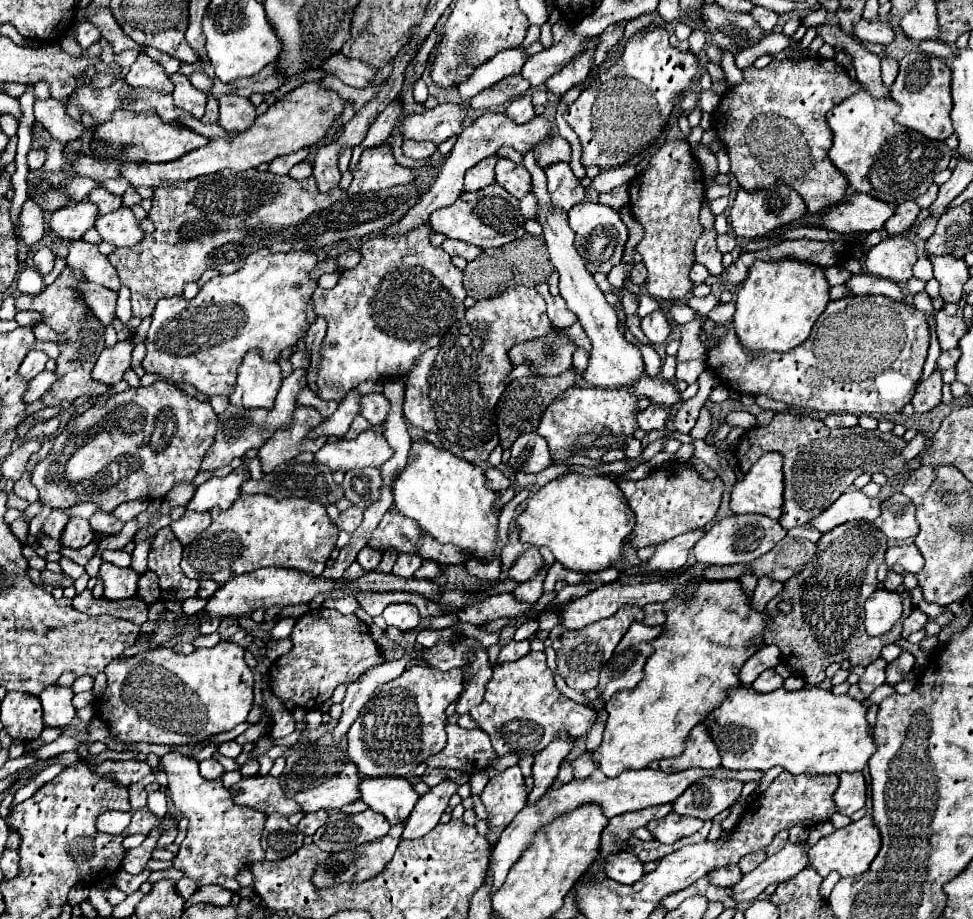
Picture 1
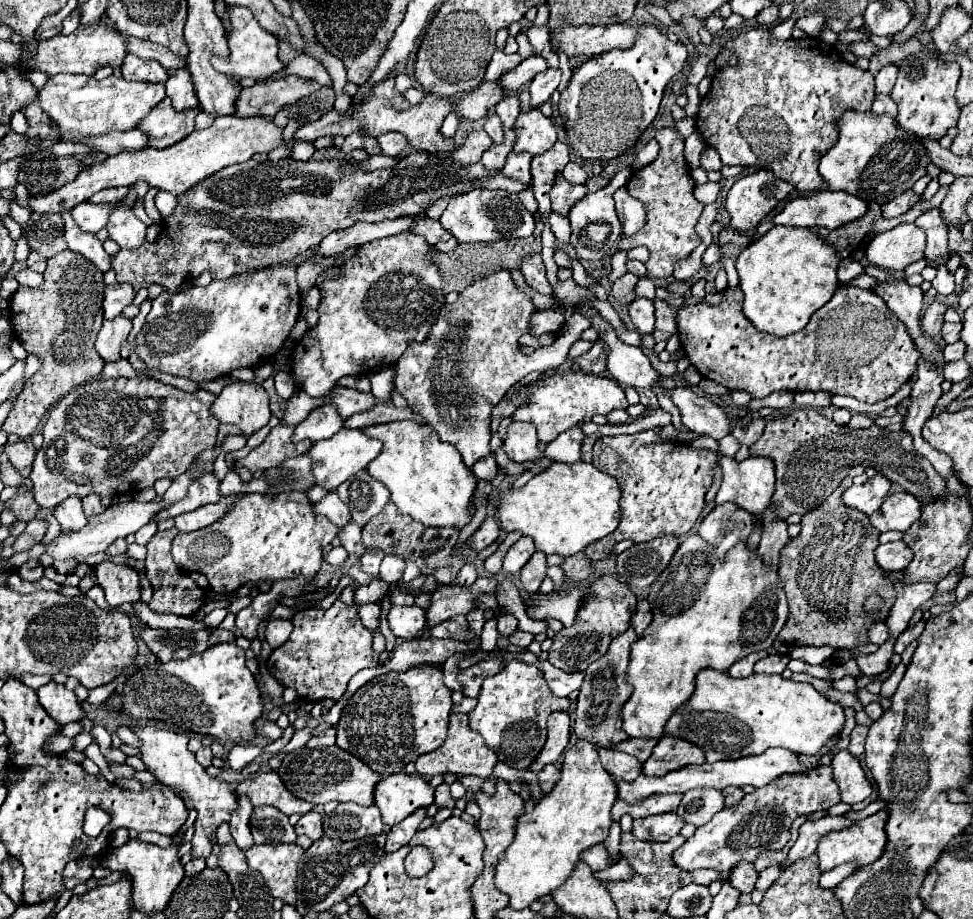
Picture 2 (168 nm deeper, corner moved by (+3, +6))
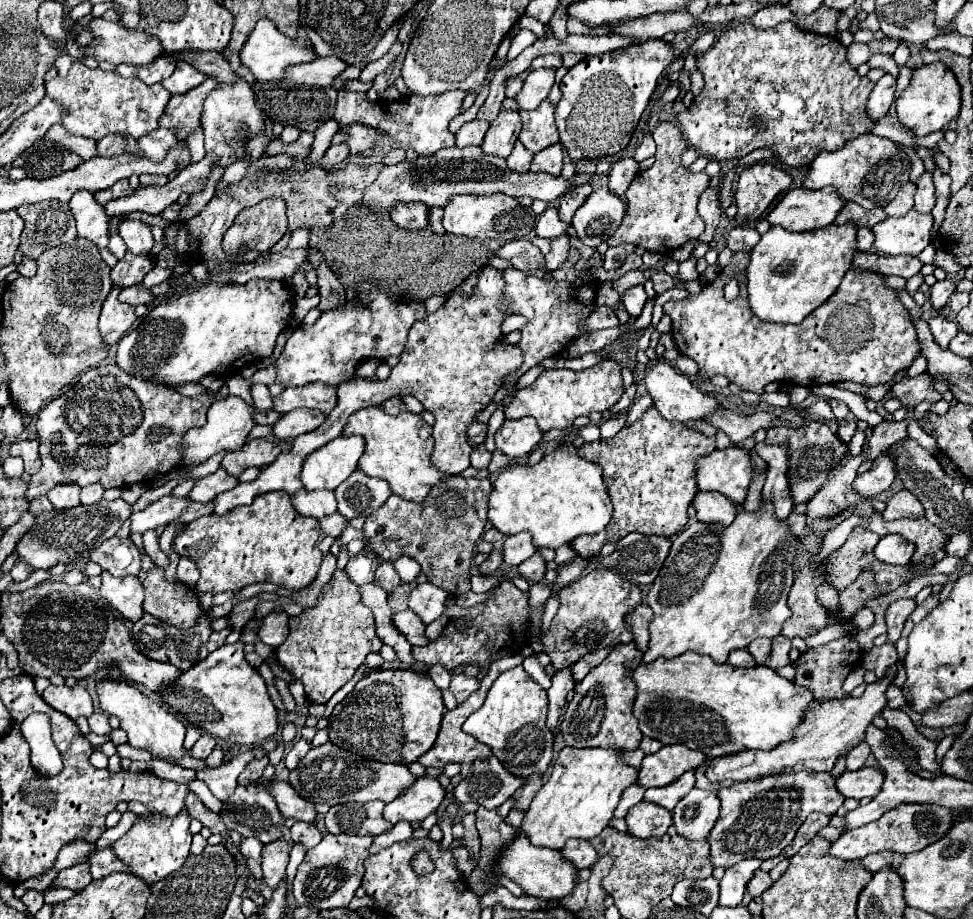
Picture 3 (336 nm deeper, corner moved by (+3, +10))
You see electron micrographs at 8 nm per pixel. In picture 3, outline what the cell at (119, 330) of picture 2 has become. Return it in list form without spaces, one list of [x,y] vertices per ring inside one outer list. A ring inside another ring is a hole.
[[[113,286],[113,290],[109,292],[109,296],[103,302],[103,310],[101,310],[101,318],[99,318],[99,330],[101,330],[103,342],[109,346],[117,344],[125,336],[125,332],[133,326],[133,322],[137,320],[135,308],[119,302],[119,298],[117,298],[119,292],[121,292],[121,286]]]

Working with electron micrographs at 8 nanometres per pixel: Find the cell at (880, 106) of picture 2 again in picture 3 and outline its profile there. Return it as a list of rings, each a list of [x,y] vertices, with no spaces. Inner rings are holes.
[[[885,116],[883,120],[879,120],[879,122],[873,126],[871,132],[877,134],[877,136],[883,136],[883,138],[889,138],[889,140],[893,140],[893,142],[901,142],[901,144],[907,144],[907,146],[911,146],[911,148],[917,148],[917,146],[915,146],[915,134],[913,134],[911,130],[895,124],[895,122],[889,120],[887,116]]]

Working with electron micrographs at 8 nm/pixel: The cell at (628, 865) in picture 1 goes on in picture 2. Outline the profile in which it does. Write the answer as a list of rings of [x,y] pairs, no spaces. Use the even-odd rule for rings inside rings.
[[[597,844],[597,846],[581,852],[581,860],[585,860],[595,872],[597,872],[597,870],[605,870],[605,868],[609,868],[611,864],[615,864],[613,858],[609,856],[605,844]]]

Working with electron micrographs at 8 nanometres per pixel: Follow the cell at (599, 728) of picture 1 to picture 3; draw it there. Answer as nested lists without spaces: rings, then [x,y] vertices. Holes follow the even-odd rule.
[[[569,748],[559,752],[553,772],[541,786],[525,814],[521,830],[531,844],[545,848],[563,848],[569,838],[595,838],[613,818],[625,788],[637,782],[637,768],[625,764],[617,748]]]

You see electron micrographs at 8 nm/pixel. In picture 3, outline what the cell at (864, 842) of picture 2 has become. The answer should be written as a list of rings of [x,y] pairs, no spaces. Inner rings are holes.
[[[899,804],[899,808],[893,808],[881,816],[881,820],[875,820],[873,824],[865,824],[861,828],[843,832],[831,846],[831,854],[841,860],[859,860],[865,854],[877,854],[877,852],[917,852],[945,836],[949,828],[953,826],[953,812],[949,808],[937,806],[937,804]]]

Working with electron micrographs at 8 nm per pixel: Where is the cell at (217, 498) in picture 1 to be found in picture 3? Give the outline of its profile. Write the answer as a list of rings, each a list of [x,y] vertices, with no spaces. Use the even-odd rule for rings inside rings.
[[[163,496],[161,500],[153,502],[141,512],[131,514],[131,532],[147,532],[155,530],[157,526],[167,526],[171,520],[175,520],[187,506],[191,504],[189,498],[173,498]]]

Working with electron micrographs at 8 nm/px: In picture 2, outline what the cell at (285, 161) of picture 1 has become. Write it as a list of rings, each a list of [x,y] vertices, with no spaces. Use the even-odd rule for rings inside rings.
[[[389,78],[389,80],[381,82],[381,84],[377,84],[373,88],[373,92],[363,98],[361,108],[357,112],[349,110],[345,116],[339,116],[335,110],[331,110],[325,116],[321,116],[319,120],[309,122],[303,128],[299,128],[293,134],[293,140],[289,144],[285,144],[285,146],[293,148],[293,144],[297,140],[315,142],[321,136],[349,136],[351,132],[357,132],[357,130],[363,130],[369,136],[381,136],[381,134],[387,134],[387,132],[393,130],[393,132],[405,134],[409,144],[413,148],[417,148],[417,150],[423,150],[423,152],[453,152],[455,150],[455,142],[451,138],[443,138],[441,132],[439,132],[439,128],[443,124],[443,118],[451,112],[451,108],[453,108],[453,104],[449,100],[439,98],[435,94],[427,94],[421,104],[411,106],[403,98],[403,94],[395,90],[395,80]]]

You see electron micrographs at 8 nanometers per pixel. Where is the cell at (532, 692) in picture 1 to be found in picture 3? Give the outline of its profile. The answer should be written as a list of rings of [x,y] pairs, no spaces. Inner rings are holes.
[[[515,666],[493,682],[485,704],[465,720],[463,730],[477,742],[489,746],[511,774],[529,778],[531,774],[545,774],[553,760],[553,732],[547,728],[545,720],[547,692],[523,670],[523,666]]]

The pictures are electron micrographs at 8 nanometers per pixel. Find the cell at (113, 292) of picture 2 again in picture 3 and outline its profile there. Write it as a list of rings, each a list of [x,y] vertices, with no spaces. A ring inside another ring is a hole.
[[[139,284],[139,286],[131,286],[131,288],[123,288],[121,294],[119,294],[119,300],[133,304],[133,306],[139,306],[139,304],[147,306],[155,300],[155,296],[143,284]]]

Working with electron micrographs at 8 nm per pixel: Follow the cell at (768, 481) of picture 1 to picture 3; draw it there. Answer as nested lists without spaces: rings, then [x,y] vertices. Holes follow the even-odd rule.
[[[729,446],[723,450],[713,450],[709,456],[701,456],[697,460],[695,480],[699,490],[717,490],[729,500],[743,504],[751,474],[753,466],[747,450]]]

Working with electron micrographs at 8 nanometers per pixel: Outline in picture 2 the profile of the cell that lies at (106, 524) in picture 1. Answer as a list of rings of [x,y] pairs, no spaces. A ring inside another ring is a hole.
[[[89,494],[89,496],[85,496],[85,498],[83,498],[83,512],[85,512],[87,518],[105,512],[105,508],[103,508],[103,504],[101,504],[101,498],[99,498],[97,494]]]

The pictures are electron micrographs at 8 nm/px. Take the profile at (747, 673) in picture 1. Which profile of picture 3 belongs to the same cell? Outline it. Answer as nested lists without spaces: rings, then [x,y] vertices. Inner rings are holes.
[[[733,650],[729,654],[727,662],[735,668],[753,668],[753,666],[757,666],[757,662],[753,660],[753,656],[747,650]]]

